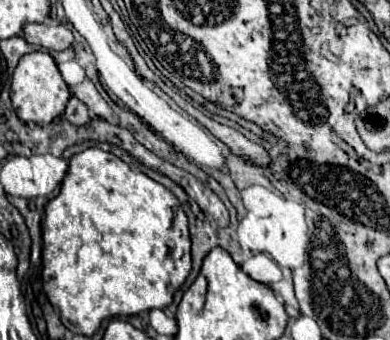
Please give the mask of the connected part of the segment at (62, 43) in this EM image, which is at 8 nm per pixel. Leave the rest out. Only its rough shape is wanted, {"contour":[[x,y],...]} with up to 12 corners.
{"contour":[[27,23],[23,39],[63,51],[73,33],[63,25]]}

